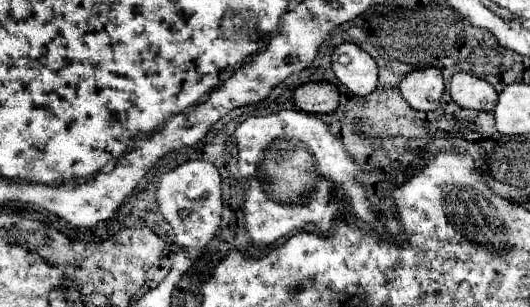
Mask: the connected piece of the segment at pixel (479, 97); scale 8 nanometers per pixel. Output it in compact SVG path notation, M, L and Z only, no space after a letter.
M469 72L453 74L449 82L449 94L461 108L471 108L471 110L489 112L495 108L495 102L497 102L495 88L483 78L477 78Z

